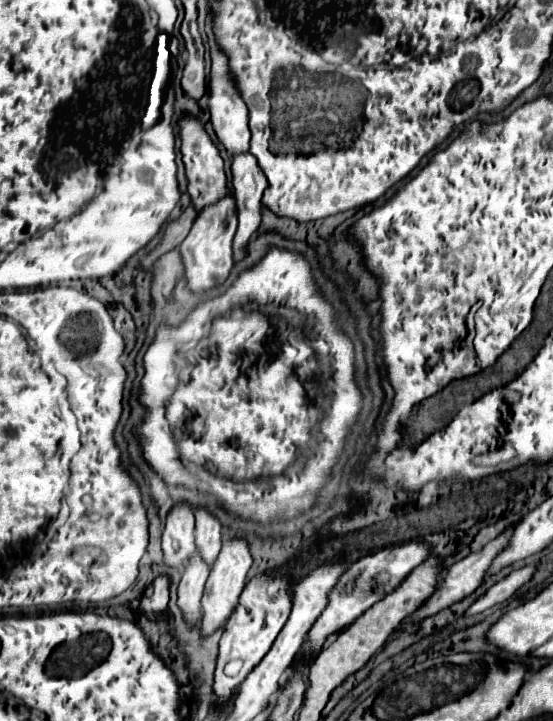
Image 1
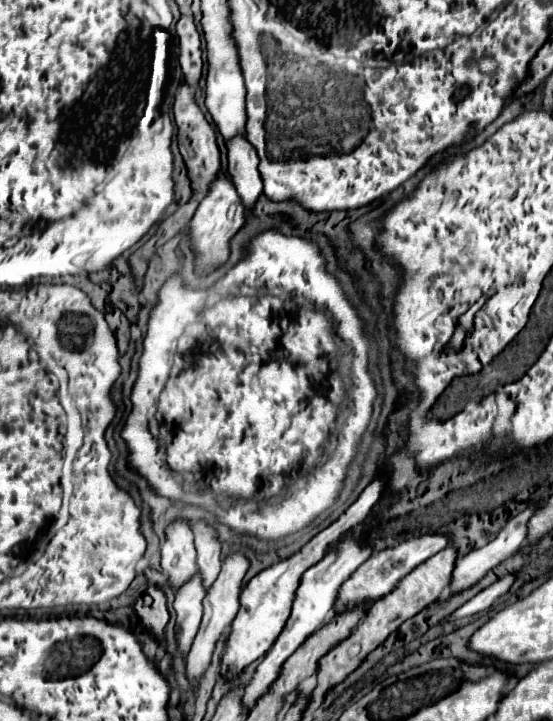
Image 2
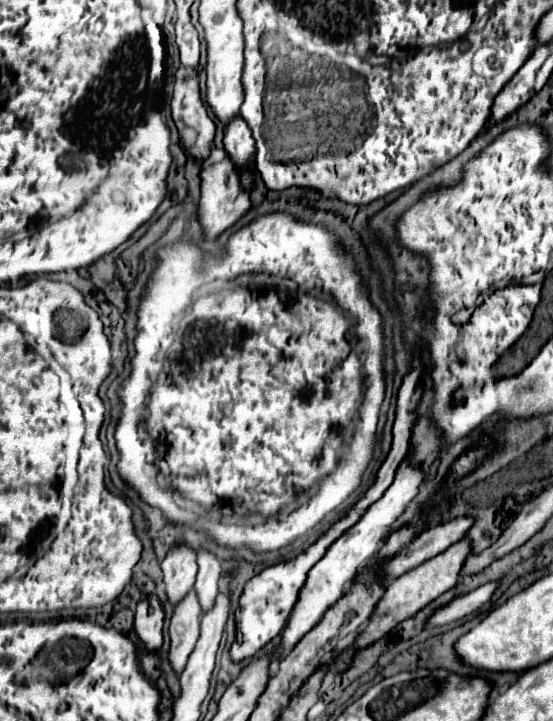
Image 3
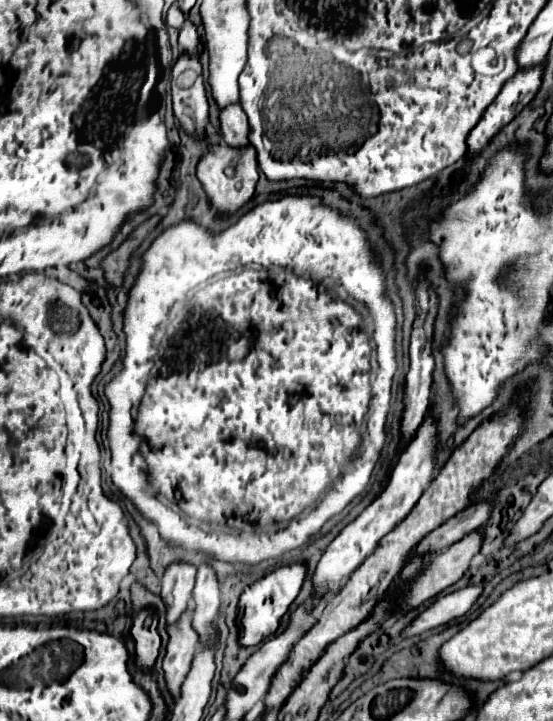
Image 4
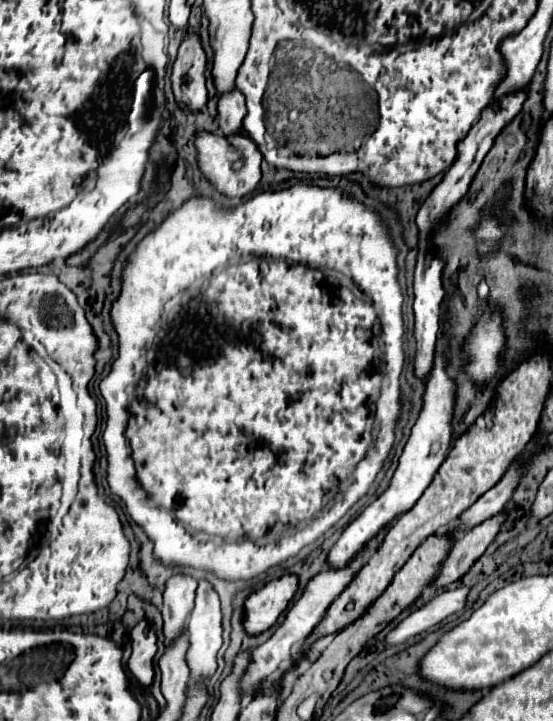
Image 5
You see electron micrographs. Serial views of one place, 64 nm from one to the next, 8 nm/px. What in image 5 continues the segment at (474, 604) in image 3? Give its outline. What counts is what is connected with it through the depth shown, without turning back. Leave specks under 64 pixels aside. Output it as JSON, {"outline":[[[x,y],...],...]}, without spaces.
{"outline":[[[462,586],[462,588],[448,590],[448,592],[442,592],[442,594],[434,596],[420,610],[412,612],[408,618],[404,618],[404,622],[400,622],[386,636],[386,642],[388,644],[402,644],[404,640],[408,640],[412,636],[418,636],[418,634],[426,632],[428,628],[440,624],[444,618],[464,610],[464,606],[468,602],[468,594],[470,594],[470,588]]]}

